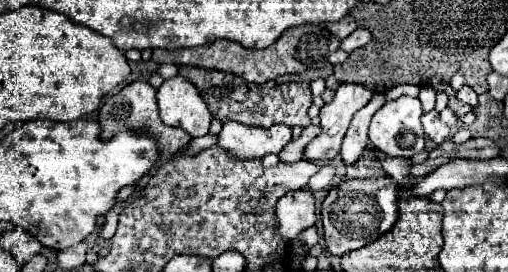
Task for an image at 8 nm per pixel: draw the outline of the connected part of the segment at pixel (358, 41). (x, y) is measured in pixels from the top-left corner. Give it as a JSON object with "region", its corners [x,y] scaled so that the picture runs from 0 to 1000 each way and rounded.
{"region":[[[699,107],[671,165],[667,165],[667,180],[675,180],[679,195],[691,195],[691,188],[699,188],[703,173],[715,173],[715,165],[722,165],[726,158],[726,114],[719,114],[719,107]]]}

